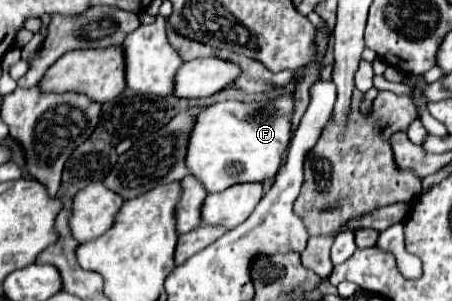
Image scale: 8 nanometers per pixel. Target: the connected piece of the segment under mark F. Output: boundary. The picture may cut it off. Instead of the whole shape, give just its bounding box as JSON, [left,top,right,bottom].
[185,95,291,193]

